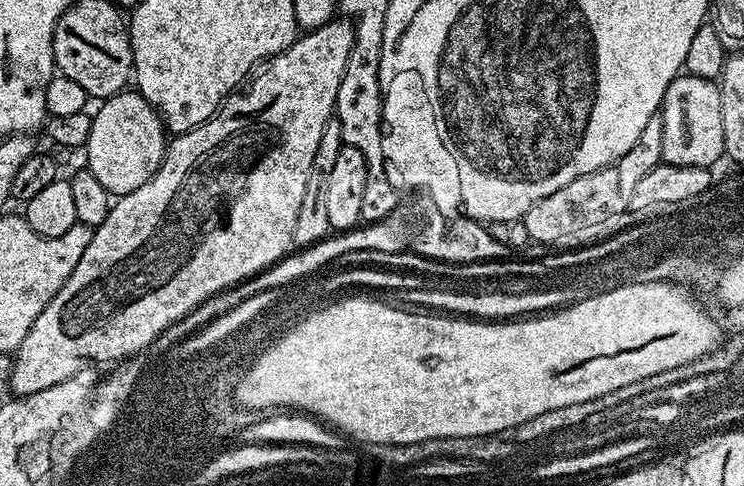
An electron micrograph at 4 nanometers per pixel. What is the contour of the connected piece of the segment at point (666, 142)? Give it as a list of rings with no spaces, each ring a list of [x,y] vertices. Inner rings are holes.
[[[687,74],[677,76],[666,90],[658,115],[662,126],[658,139],[663,163],[708,168],[724,156],[722,98],[717,81]]]

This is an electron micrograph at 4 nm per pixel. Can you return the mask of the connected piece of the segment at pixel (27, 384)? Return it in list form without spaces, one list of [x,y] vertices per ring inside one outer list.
[[[333,18],[320,28],[297,35],[295,42],[289,48],[263,61],[255,69],[254,75],[247,81],[246,86],[231,92],[220,109],[205,124],[191,128],[188,132],[173,135],[167,141],[164,157],[160,159],[160,165],[153,171],[151,178],[142,186],[138,186],[138,190],[127,192],[111,205],[105,220],[94,228],[90,246],[86,246],[82,258],[78,258],[78,266],[74,266],[74,274],[66,278],[62,290],[58,290],[58,294],[50,298],[46,310],[42,310],[42,314],[34,318],[34,326],[30,326],[30,334],[22,338],[19,348],[14,353],[10,374],[10,388],[16,396],[38,394],[46,390],[46,386],[54,386],[78,374],[84,368],[108,363],[111,365],[113,362],[135,357],[143,348],[151,349],[152,344],[168,326],[178,323],[184,315],[190,314],[211,295],[224,292],[252,276],[259,275],[264,269],[278,263],[293,251],[294,222],[298,218],[299,208],[302,207],[302,194],[306,194],[306,178],[310,178],[310,170],[314,166],[314,154],[318,154],[318,142],[322,142],[322,130],[326,130],[326,126],[334,118],[338,86],[342,86],[342,74],[346,70],[346,62],[350,58],[355,37],[356,25],[348,18]]]

